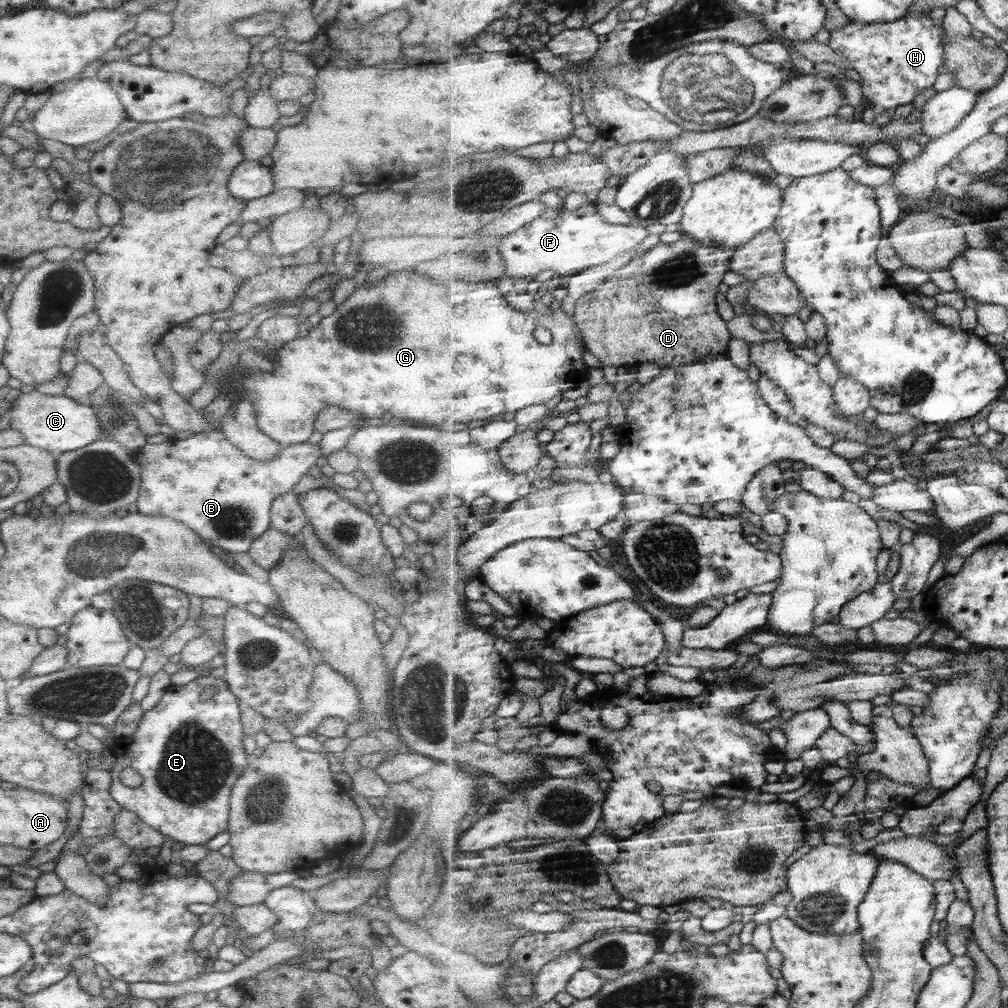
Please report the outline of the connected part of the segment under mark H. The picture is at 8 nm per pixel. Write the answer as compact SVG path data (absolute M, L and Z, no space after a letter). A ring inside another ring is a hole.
M927 12L907 14L905 17L890 23L862 23L851 21L843 28L832 31L828 42L834 51L843 53L849 60L849 68L853 68L861 76L863 96L867 99L867 106L879 105L884 109L899 108L900 104L909 104L923 88L931 88L941 74L944 66L944 34L943 22L940 25L933 23Z

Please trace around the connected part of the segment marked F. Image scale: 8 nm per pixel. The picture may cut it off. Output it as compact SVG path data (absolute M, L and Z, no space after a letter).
M588 203L573 212L564 208L547 208L547 212L543 212L535 222L509 233L498 250L507 261L505 278L513 281L526 279L529 282L535 281L545 270L554 271L559 278L575 276L587 268L607 264L613 258L635 250L647 236L649 232L642 225L609 224L597 212L596 204Z

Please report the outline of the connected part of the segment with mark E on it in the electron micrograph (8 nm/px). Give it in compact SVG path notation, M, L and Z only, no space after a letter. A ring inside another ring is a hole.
M207 676L171 687L151 710L143 711L133 734L115 739L110 745L115 757L115 764L109 770L111 798L121 809L134 812L164 837L169 836L171 840L187 846L205 845L215 834L226 830L229 791L247 764L248 755L243 752L241 744L240 709L235 696L227 691L225 685L223 679ZM207 687L214 687L216 693L209 700L200 701L199 696ZM126 767L139 774L139 786L130 788L118 780L119 773Z

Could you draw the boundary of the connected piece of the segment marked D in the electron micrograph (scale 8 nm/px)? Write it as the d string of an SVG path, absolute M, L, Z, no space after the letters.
M693 238L679 239L675 243L657 243L646 254L623 266L615 276L597 288L595 292L583 296L575 310L575 320L585 336L588 351L598 360L598 367L639 365L653 362L664 367L678 367L702 360L707 355L727 353L732 339L728 322L723 320L717 308L717 294L723 283L723 274L730 270L731 257L737 248L705 246Z

